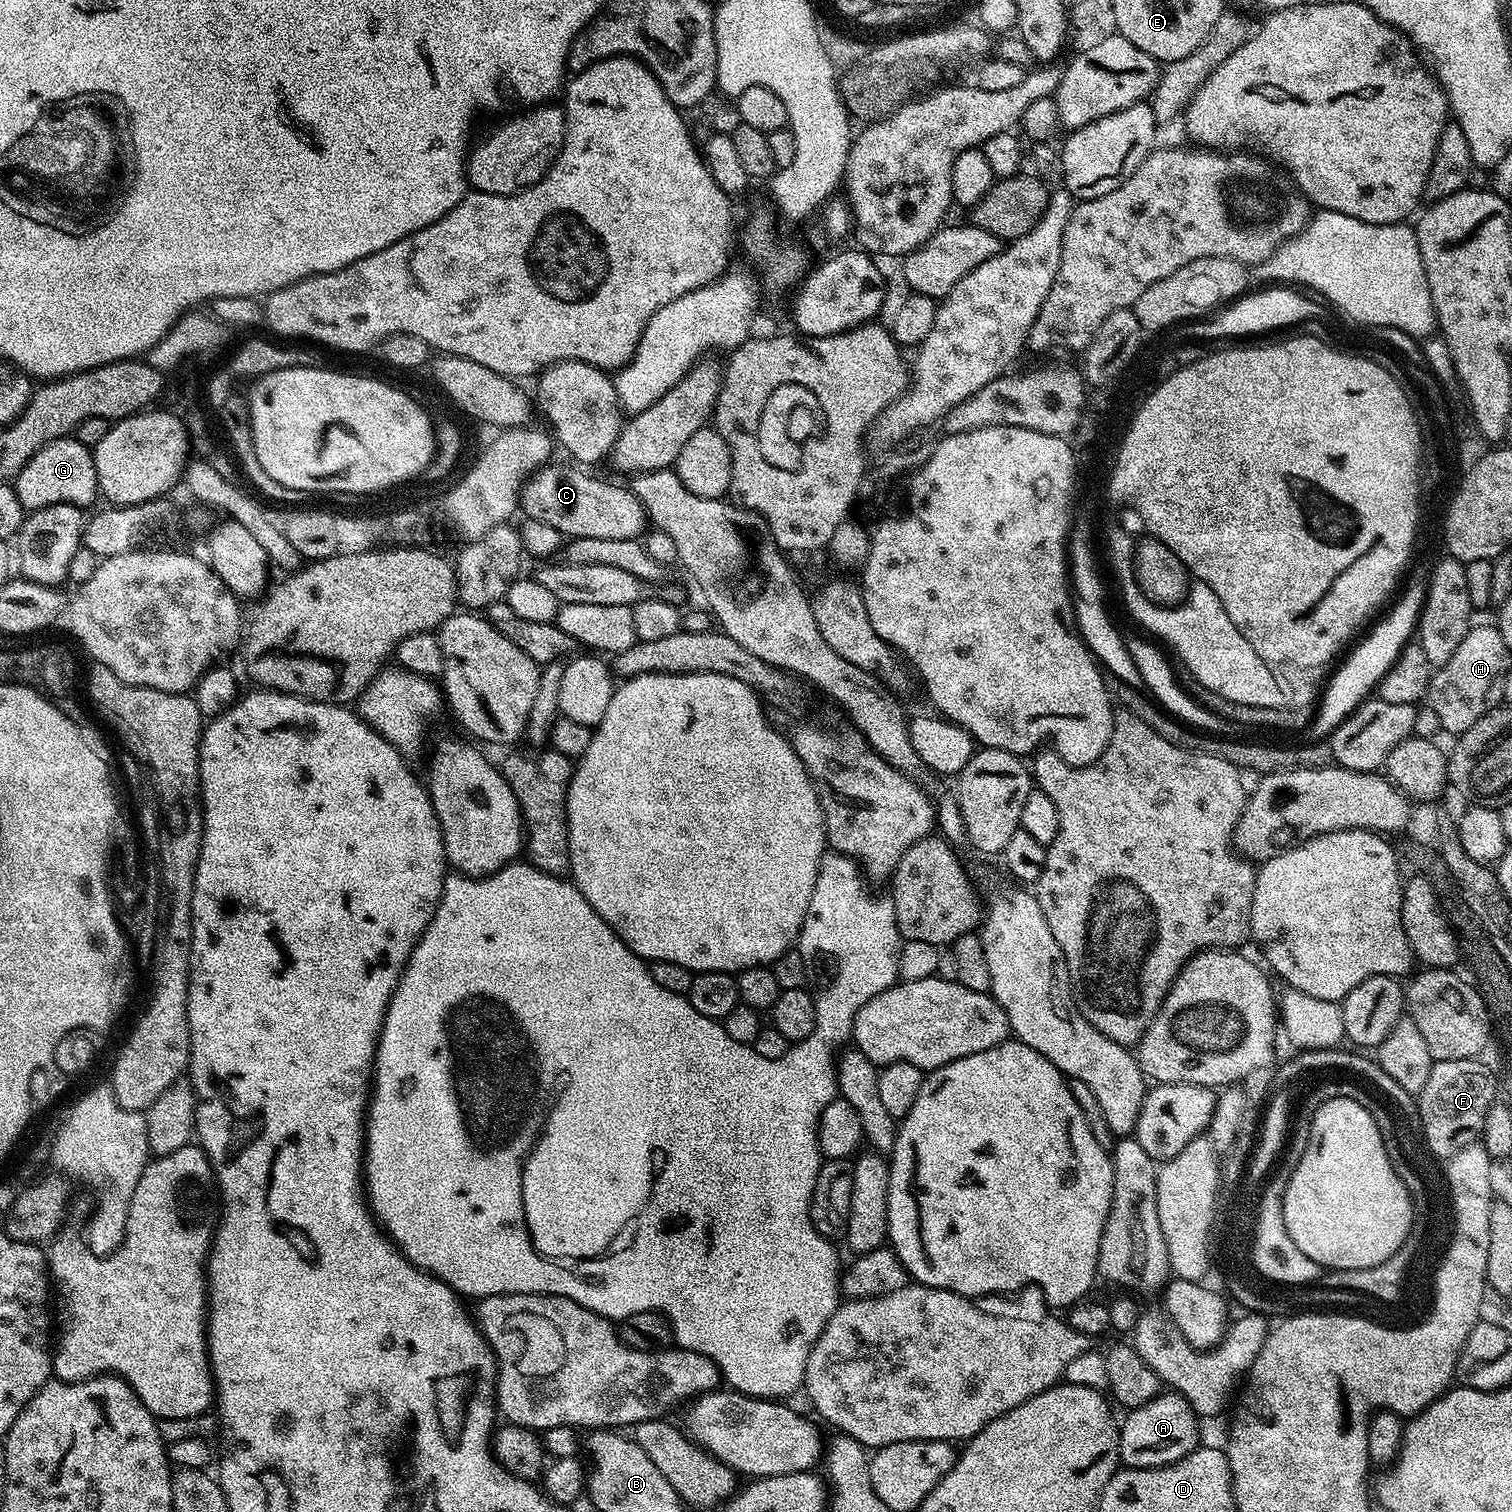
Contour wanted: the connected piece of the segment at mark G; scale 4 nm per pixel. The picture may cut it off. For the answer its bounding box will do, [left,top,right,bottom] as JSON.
[14,438,101,512]

